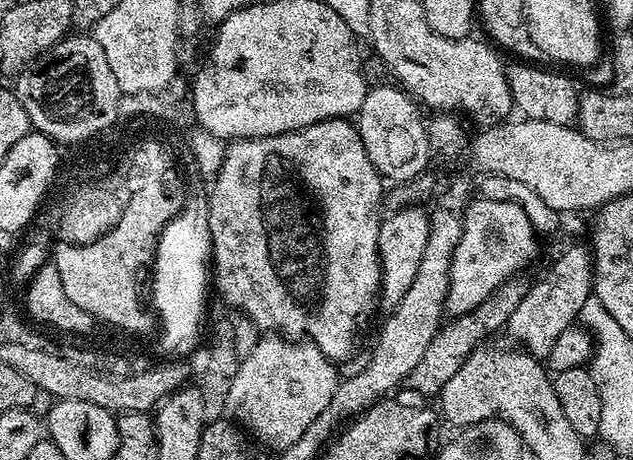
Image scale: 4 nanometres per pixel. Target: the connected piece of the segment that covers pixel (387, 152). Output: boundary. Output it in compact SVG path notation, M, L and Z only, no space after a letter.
M392 84L366 90L355 126L368 159L386 180L409 182L426 170L425 158L431 155L429 132L426 120L421 120L422 108L415 106L416 102L402 88Z

